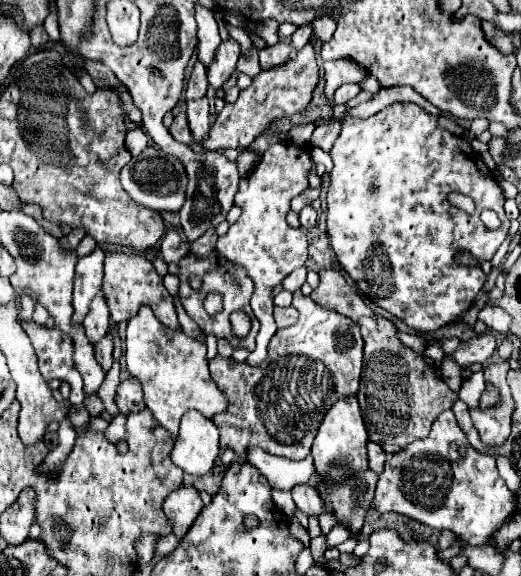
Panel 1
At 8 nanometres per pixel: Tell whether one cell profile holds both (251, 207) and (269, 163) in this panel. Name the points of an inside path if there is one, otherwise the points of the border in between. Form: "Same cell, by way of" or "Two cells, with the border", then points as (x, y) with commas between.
Same cell, by way of (256, 185)

